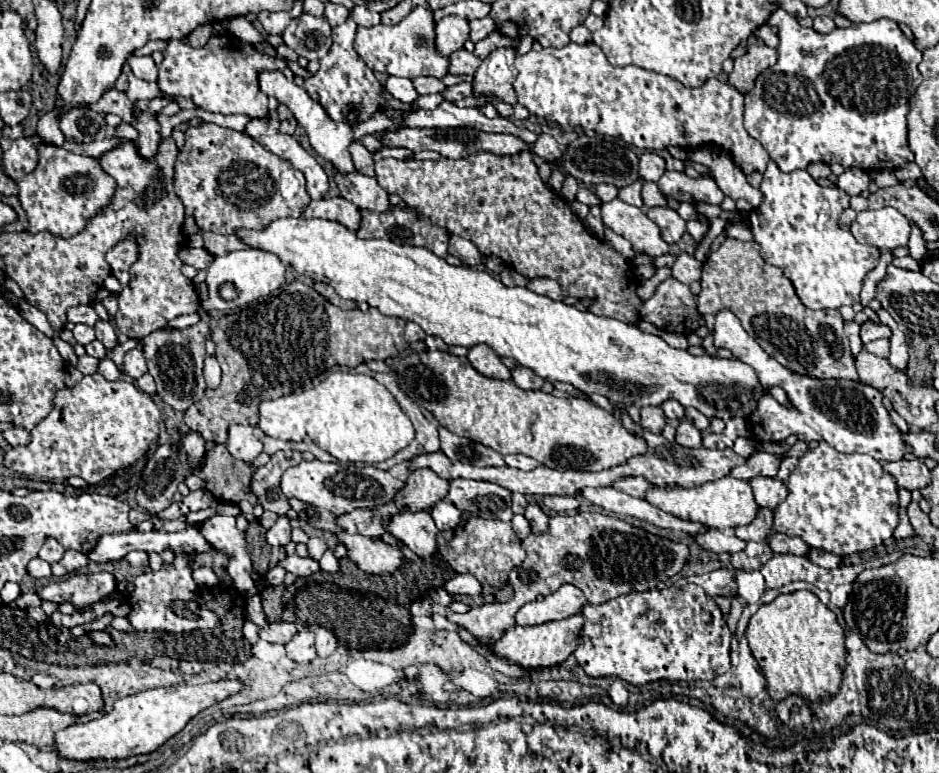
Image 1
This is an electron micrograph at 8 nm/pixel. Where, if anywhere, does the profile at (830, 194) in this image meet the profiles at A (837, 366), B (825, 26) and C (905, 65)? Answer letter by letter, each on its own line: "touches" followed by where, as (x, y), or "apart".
A: touches (789, 280)
B: apart
C: touches (782, 170)

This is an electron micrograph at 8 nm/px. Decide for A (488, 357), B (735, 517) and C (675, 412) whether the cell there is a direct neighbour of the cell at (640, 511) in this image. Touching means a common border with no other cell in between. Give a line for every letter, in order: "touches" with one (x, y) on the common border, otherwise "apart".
A: apart
B: touches (674, 514)
C: apart

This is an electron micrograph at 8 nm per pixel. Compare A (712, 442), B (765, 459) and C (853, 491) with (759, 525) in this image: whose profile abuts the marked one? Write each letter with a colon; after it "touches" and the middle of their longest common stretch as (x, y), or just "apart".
A: apart
B: apart
C: touches (772, 519)

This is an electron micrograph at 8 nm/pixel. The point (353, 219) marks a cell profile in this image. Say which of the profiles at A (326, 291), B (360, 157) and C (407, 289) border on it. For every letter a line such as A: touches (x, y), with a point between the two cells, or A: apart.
A: apart
B: apart
C: touches (330, 220)

